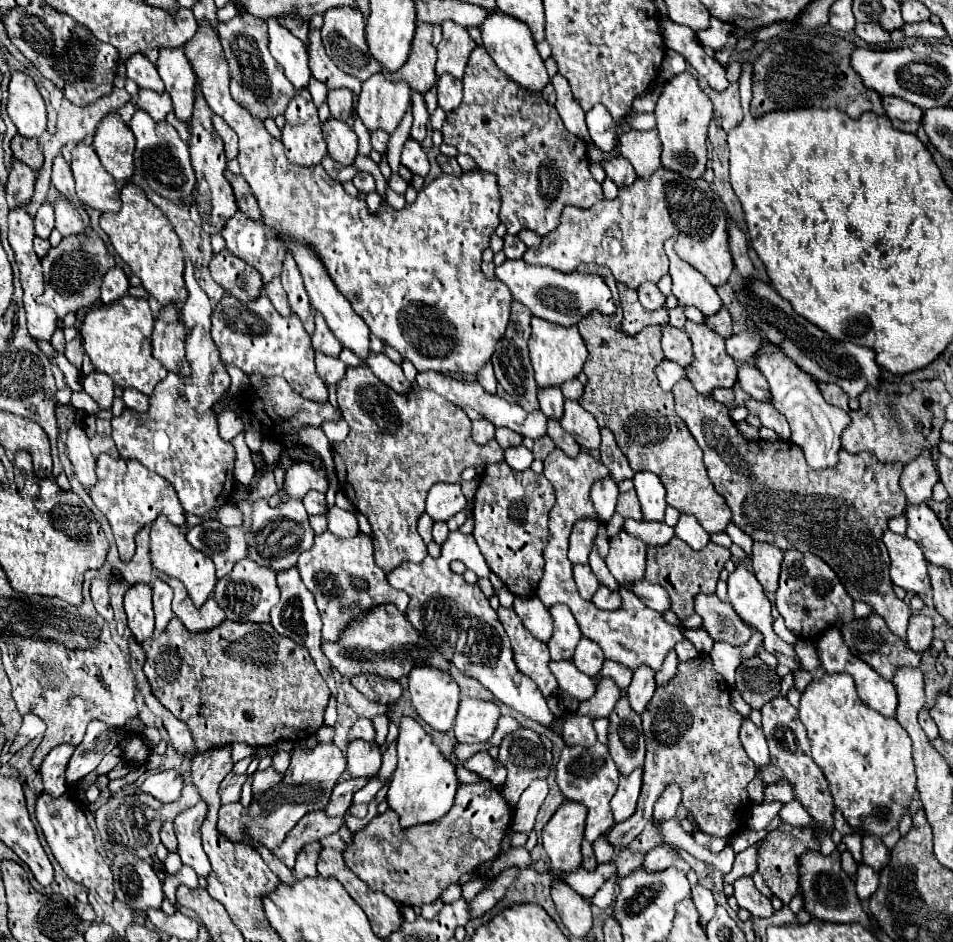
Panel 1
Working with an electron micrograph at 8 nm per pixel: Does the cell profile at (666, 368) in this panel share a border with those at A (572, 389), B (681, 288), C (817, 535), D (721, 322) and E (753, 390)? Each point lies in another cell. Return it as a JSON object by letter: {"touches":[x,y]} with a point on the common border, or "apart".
{"A":"apart","B":"apart","C":{"touches":[676,382]},"D":"apart","E":"apart"}

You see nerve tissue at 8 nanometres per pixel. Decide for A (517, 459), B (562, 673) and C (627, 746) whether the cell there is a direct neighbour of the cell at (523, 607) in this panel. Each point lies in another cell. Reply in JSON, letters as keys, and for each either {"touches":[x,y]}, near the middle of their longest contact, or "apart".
{"A":"apart","B":"apart","C":"apart"}

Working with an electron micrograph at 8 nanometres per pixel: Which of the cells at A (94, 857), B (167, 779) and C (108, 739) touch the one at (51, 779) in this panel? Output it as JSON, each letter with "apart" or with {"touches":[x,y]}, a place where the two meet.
{"A":{"touches":[54,796]},"B":"apart","C":{"touches":[65,768]}}

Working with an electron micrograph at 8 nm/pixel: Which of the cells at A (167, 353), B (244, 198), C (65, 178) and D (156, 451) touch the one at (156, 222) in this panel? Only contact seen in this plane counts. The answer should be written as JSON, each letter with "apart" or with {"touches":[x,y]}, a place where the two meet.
{"A":{"touches":[171,304]},"B":"apart","C":"apart","D":{"touches":[184,283]}}

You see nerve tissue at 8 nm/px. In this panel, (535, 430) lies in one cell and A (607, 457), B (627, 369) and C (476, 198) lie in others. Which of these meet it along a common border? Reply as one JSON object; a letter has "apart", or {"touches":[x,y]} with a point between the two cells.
{"A":"apart","B":"apart","C":{"touches":[433,370]}}

